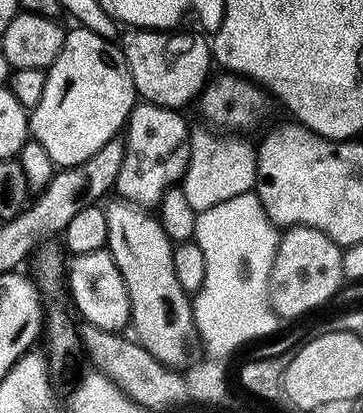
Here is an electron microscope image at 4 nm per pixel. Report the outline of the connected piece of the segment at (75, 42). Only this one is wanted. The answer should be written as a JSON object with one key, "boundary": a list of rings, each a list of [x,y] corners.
{"boundary":[[[79,26],[65,31],[64,45],[58,58],[47,68],[46,90],[42,90],[42,99],[38,106],[30,112],[31,139],[41,143],[52,163],[60,168],[73,168],[76,164],[86,162],[106,142],[117,139],[116,132],[128,123],[128,116],[138,103],[138,93],[128,63],[124,57],[124,49],[119,43],[102,38],[88,28]]]}

